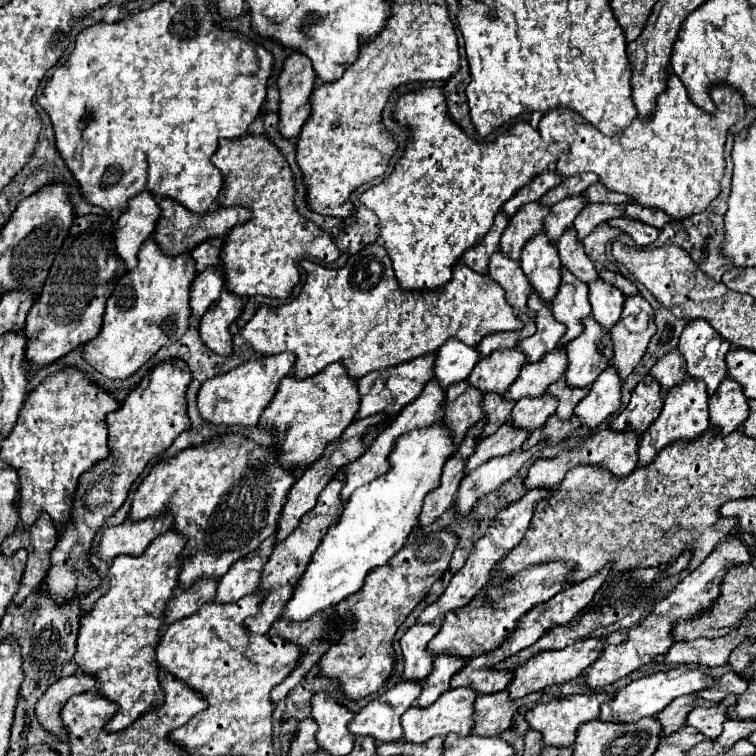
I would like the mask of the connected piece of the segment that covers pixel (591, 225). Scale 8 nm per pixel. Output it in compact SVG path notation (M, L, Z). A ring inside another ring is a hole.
M600 203L586 205L574 221L578 241L582 241L588 233L592 233L600 223L604 223L612 217L618 217L618 215L622 215L622 211L616 205L600 205Z

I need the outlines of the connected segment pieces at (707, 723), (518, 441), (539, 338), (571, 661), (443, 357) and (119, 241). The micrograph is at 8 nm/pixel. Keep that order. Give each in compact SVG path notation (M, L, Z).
M728 695L714 707L696 707L690 711L684 725L694 727L708 739L716 739L722 733L722 723L726 721L726 709L736 703L736 695Z
M504 423L494 435L482 439L482 441L476 445L472 457L468 457L468 461L466 461L466 475L470 473L470 469L480 467L482 463L486 463L486 461L492 459L492 457L508 455L508 453L520 449L522 443L524 443L528 437L530 437L528 431L512 429L512 425Z
M536 293L530 295L528 307L536 311L536 333L518 343L520 351L526 355L526 363L540 361L546 353L556 349L560 337L566 333L566 327L554 319L550 307L546 307Z
M616 631L616 633L610 633L610 635L602 635L602 637L586 637L584 641L568 645L568 647L564 647L560 651L542 651L542 653L538 653L526 665L522 665L522 667L518 667L514 671L514 677L512 677L510 685L508 685L510 699L520 699L520 697L524 697L528 693L542 691L542 689L546 689L550 685L562 685L566 681L576 679L582 671L586 671L598 659L604 645L618 645L624 639L626 639L626 633Z
M456 339L446 341L438 353L434 363L434 377L440 385L440 389L448 389L450 383L458 383L468 379L474 365L478 363L478 351L476 347L468 347Z
M140 191L136 197L132 197L122 211L114 237L116 237L116 251L124 259L126 269L136 267L136 253L140 245L152 235L156 229L156 221L160 219L160 207L154 195L150 191Z

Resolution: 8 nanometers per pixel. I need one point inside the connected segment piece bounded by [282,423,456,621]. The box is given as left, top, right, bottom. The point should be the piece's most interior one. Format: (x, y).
(374, 525)

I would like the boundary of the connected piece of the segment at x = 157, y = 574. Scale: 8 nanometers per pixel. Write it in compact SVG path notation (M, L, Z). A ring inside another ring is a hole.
M168 531L156 541L148 545L148 549L140 557L116 557L110 565L108 571L108 591L102 595L96 605L84 613L80 619L80 629L78 629L78 639L76 639L76 667L84 675L92 675L98 683L98 695L114 701L118 705L116 715L106 723L108 733L118 733L132 725L142 713L146 713L150 707L162 703L162 691L158 683L158 669L156 669L156 659L154 659L154 649L158 643L160 635L160 625L162 625L162 613L172 597L172 591L178 583L178 555L180 549L184 547L184 537Z

